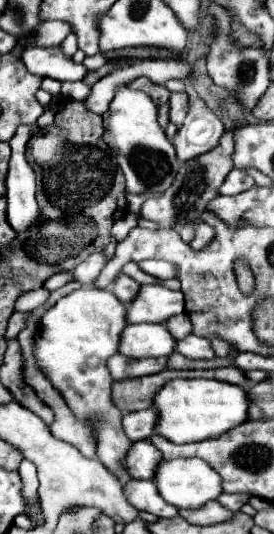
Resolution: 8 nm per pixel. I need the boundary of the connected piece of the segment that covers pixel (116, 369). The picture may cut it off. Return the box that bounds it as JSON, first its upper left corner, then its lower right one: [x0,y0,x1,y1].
[107,354,167,380]

